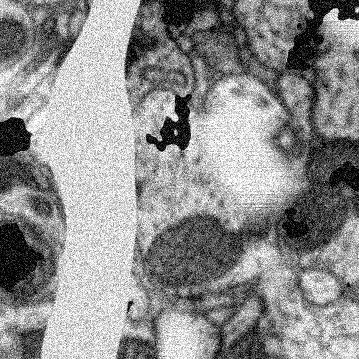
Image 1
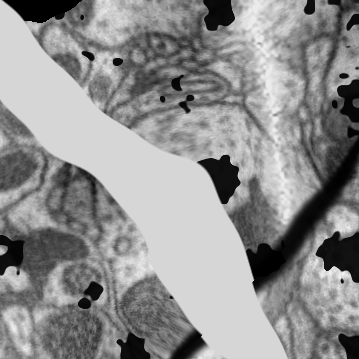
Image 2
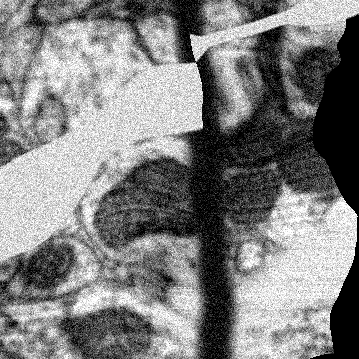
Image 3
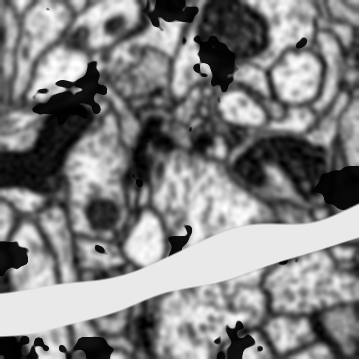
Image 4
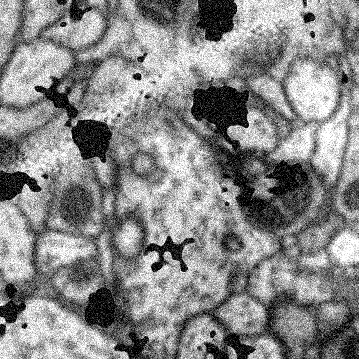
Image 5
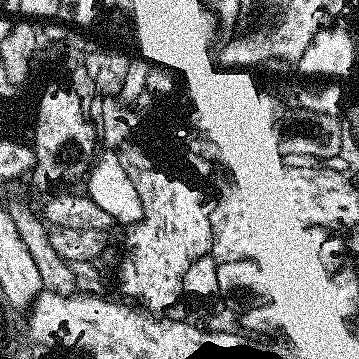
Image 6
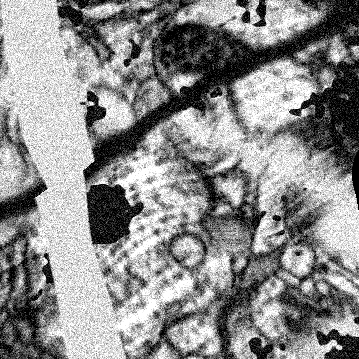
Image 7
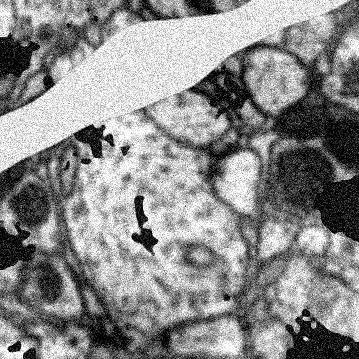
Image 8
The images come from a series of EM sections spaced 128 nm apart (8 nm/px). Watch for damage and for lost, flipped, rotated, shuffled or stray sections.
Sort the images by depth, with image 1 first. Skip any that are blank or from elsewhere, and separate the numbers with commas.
1, 2, 3, 8, 7, 5, 4, 6

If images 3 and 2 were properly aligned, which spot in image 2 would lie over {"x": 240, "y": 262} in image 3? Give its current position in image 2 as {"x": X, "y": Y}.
{"x": 339, "y": 221}

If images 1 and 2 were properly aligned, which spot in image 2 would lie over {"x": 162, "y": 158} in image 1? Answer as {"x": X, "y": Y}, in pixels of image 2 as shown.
{"x": 194, "y": 153}

